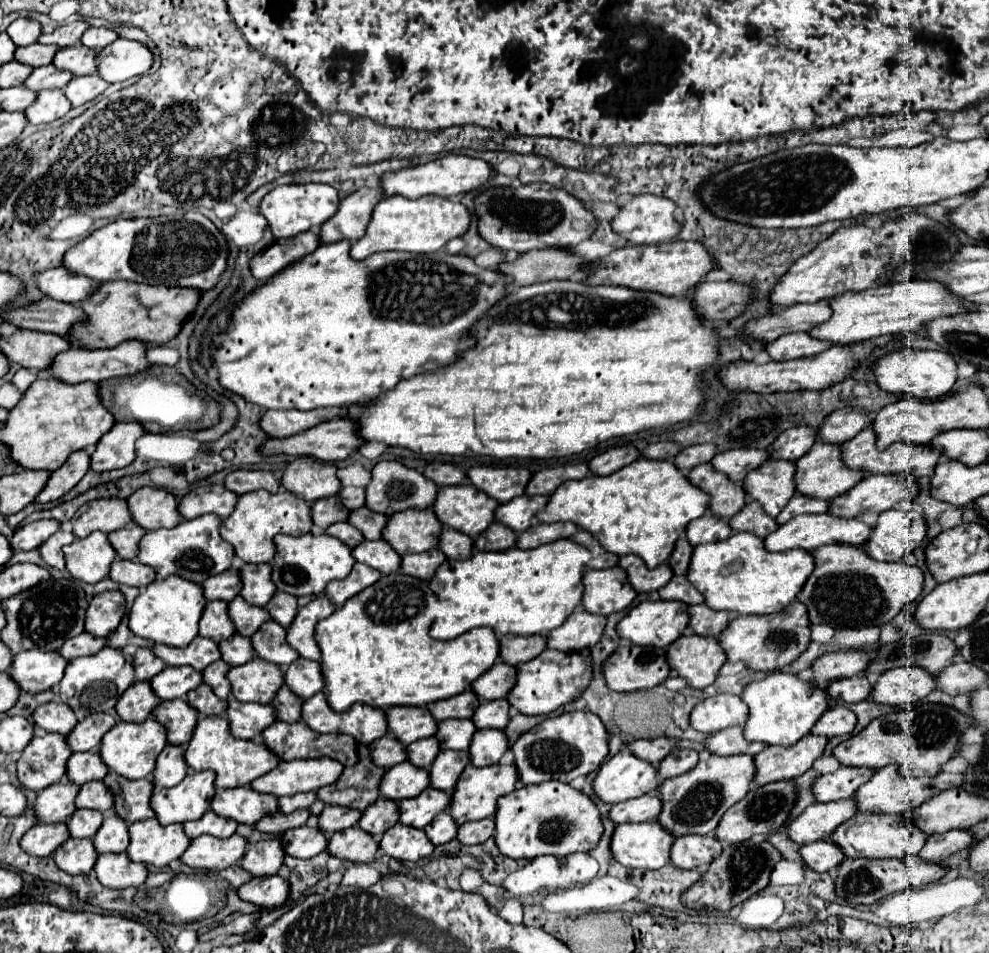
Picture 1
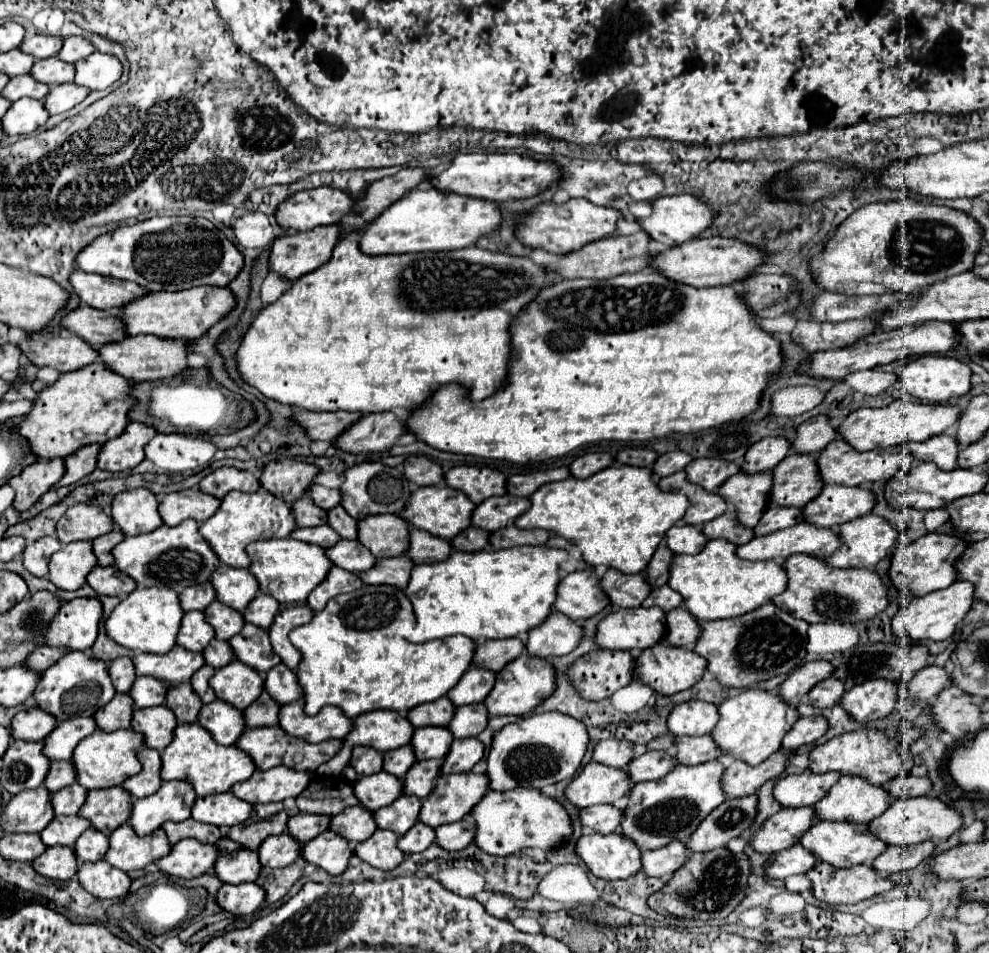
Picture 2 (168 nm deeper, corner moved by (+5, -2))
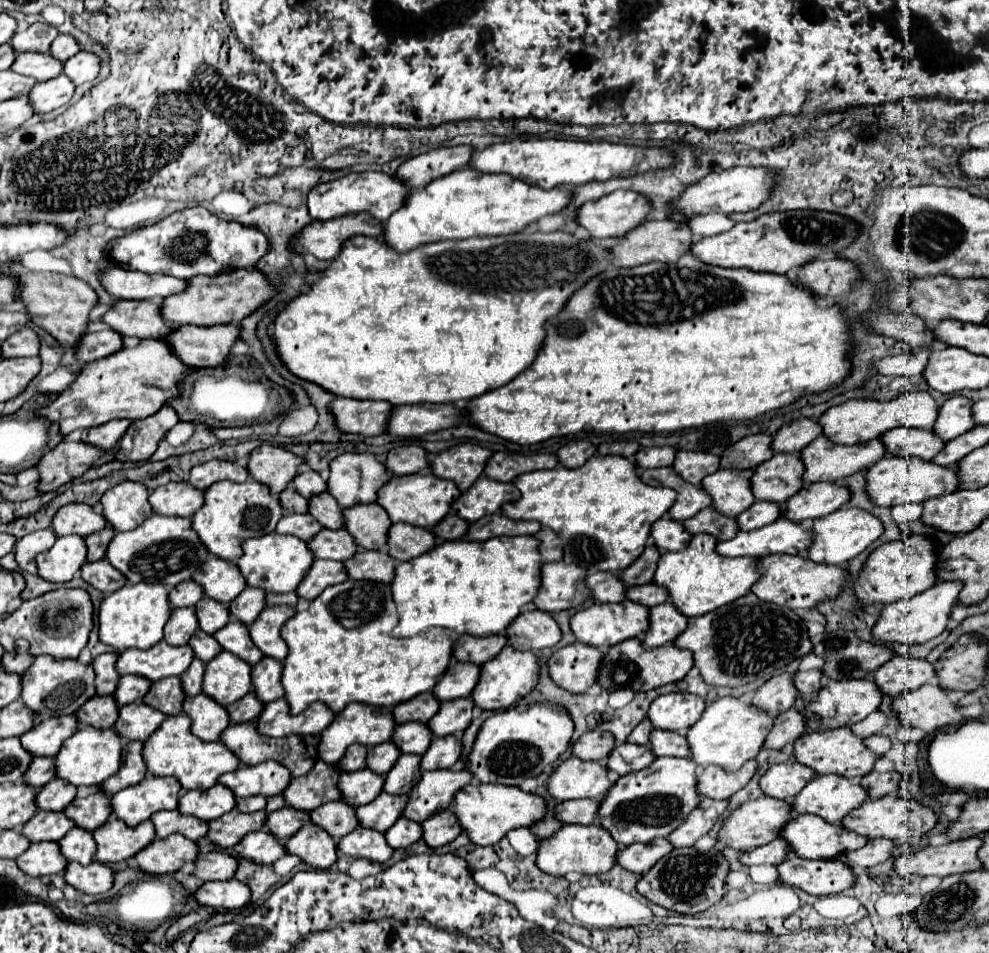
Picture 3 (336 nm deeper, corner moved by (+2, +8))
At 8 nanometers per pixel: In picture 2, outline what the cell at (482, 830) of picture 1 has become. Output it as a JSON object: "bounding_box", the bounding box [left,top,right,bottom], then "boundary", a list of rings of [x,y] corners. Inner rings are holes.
{"bounding_box":[434,817,474,851],"boundary":[[[464,817],[462,821],[446,823],[434,829],[436,833],[436,845],[446,851],[460,851],[468,847],[474,839],[474,819]]]}

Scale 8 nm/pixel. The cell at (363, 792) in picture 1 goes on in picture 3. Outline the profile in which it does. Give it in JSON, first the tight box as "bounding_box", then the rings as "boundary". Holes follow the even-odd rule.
{"bounding_box":[283,761,343,811],"boundary":[[[317,761],[313,771],[309,771],[309,775],[297,777],[289,783],[289,787],[283,791],[283,797],[289,807],[301,809],[301,811],[313,811],[315,807],[321,807],[323,803],[333,801],[323,797],[337,797],[337,799],[343,797],[337,787],[339,775],[341,771],[337,767],[329,767],[327,763]]]}

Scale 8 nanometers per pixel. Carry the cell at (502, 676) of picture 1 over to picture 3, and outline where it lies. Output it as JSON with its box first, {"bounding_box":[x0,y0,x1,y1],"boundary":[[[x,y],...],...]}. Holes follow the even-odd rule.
{"bounding_box":[433,661,481,701],"boundary":[[[451,661],[445,675],[439,679],[433,693],[439,701],[451,701],[459,697],[469,697],[477,687],[481,677],[481,667],[475,663],[457,663]]]}

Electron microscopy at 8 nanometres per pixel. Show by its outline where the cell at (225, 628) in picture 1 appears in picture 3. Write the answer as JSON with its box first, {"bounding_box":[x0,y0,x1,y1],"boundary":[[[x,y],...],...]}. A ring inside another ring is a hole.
{"bounding_box":[165,607,199,645],"boundary":[[[195,607],[173,609],[173,617],[165,625],[165,641],[171,645],[187,645],[193,633],[199,629]]]}

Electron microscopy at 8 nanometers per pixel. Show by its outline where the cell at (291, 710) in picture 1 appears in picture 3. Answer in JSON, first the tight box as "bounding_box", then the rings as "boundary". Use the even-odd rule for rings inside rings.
{"bounding_box":[227,693,265,723],"boundary":[[[249,693],[249,695],[245,695],[243,699],[239,699],[237,703],[233,703],[231,707],[227,707],[227,711],[229,711],[233,723],[253,721],[253,719],[257,719],[257,717],[261,715],[261,711],[263,711],[265,705],[259,703],[255,697],[257,697],[255,693],[253,693],[253,695]]]}

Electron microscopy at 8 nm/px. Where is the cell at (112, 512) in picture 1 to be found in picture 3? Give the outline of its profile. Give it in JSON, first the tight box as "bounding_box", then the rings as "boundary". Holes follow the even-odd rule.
{"bounding_box":[51,503,107,537],"boundary":[[[69,503],[61,507],[51,523],[51,529],[57,537],[63,535],[81,535],[87,537],[95,531],[101,531],[107,525],[101,513],[95,513],[87,503]]]}

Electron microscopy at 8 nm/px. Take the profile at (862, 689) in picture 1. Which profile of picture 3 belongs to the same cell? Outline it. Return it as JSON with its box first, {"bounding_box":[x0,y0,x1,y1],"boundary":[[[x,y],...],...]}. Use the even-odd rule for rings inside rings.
{"bounding_box":[795,671,823,697],"boundary":[[[797,671],[795,687],[805,697],[811,697],[811,693],[819,693],[823,687],[823,671]]]}

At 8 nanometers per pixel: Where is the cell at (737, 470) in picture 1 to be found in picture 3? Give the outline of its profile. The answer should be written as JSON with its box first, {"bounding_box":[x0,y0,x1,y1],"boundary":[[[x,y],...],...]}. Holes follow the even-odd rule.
{"bounding_box":[673,451,721,485],"boundary":[[[679,451],[673,463],[673,469],[693,485],[699,485],[707,475],[715,473],[719,467],[721,459],[705,451]]]}

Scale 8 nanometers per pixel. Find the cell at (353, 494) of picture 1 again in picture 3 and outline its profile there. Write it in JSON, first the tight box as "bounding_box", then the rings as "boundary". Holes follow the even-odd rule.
{"bounding_box":[293,471,327,497],"boundary":[[[303,471],[299,473],[295,479],[293,479],[293,485],[295,489],[303,495],[303,497],[311,497],[311,495],[321,495],[327,491],[327,483],[325,479],[317,473],[317,471]]]}

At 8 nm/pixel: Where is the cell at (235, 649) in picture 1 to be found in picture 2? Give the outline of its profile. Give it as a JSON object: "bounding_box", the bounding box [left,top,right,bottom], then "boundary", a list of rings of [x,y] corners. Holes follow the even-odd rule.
{"bounding_box":[202,639,234,669],"boundary":[[[218,639],[210,641],[210,645],[206,645],[206,649],[202,649],[202,655],[204,655],[204,661],[208,665],[212,665],[214,669],[220,669],[234,659],[230,645],[226,641],[218,641]]]}

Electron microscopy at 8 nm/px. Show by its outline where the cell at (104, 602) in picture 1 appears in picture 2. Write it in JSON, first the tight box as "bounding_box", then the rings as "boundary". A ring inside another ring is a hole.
{"bounding_box":[42,599,102,651],"boundary":[[[98,599],[64,601],[48,629],[42,631],[42,645],[62,647],[66,651],[86,651],[96,641],[100,619],[102,605]]]}

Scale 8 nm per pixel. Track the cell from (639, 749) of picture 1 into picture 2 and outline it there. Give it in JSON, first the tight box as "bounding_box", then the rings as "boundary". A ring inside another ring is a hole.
{"bounding_box":[592,739,632,769],"boundary":[[[604,739],[598,745],[594,745],[592,751],[592,761],[616,769],[626,769],[630,759],[632,759],[632,743],[622,739]]]}

